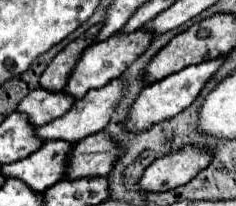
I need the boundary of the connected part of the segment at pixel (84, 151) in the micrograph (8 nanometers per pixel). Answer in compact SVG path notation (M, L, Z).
M103 132L87 136L71 148L67 156L65 178L105 178L117 156L119 150L115 148L109 136L103 136Z

